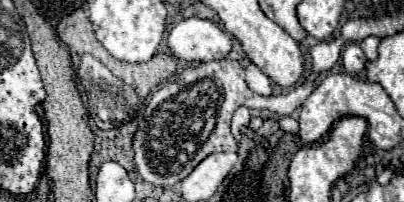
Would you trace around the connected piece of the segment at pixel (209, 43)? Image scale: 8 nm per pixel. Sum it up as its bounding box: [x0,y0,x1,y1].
[168,18,232,62]

